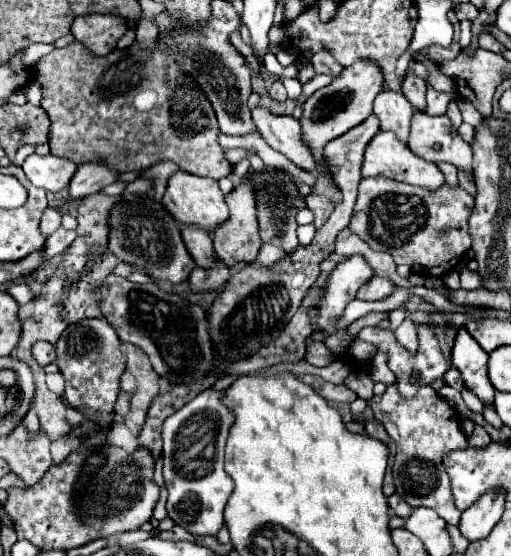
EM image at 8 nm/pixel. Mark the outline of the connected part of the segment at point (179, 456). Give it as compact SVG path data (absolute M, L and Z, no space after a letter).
M207 389L183 405L161 427L163 477L169 491L169 517L193 535L217 535L223 525L223 509L233 493L233 481L223 469L223 449L233 425L233 413L223 405L223 391Z

